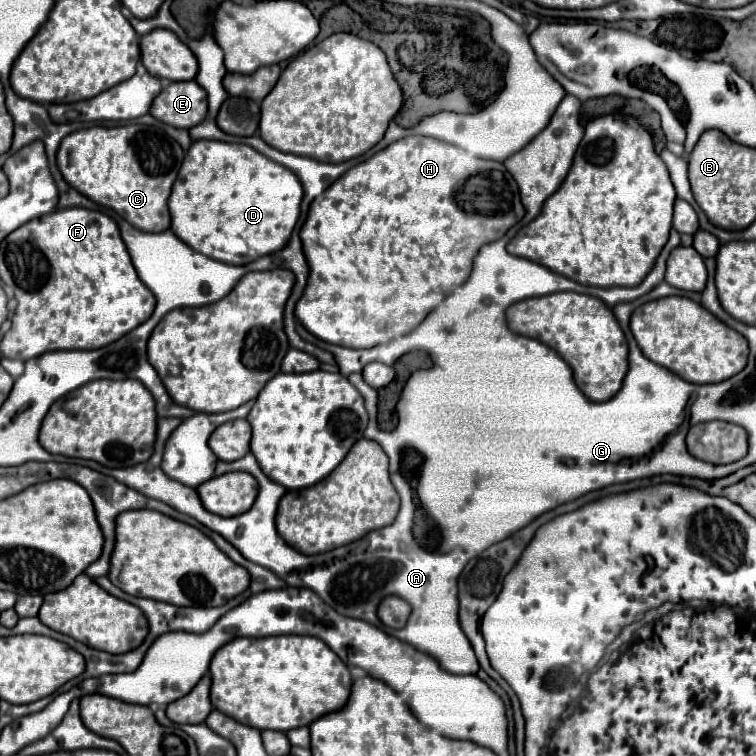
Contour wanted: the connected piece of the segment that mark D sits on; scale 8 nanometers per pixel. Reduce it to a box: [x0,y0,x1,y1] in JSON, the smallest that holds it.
[169,140,301,266]

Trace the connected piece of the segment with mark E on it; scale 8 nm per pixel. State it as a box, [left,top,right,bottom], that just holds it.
[151,80,207,130]

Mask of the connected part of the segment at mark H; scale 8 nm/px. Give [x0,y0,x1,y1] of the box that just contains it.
[295,136,525,348]

